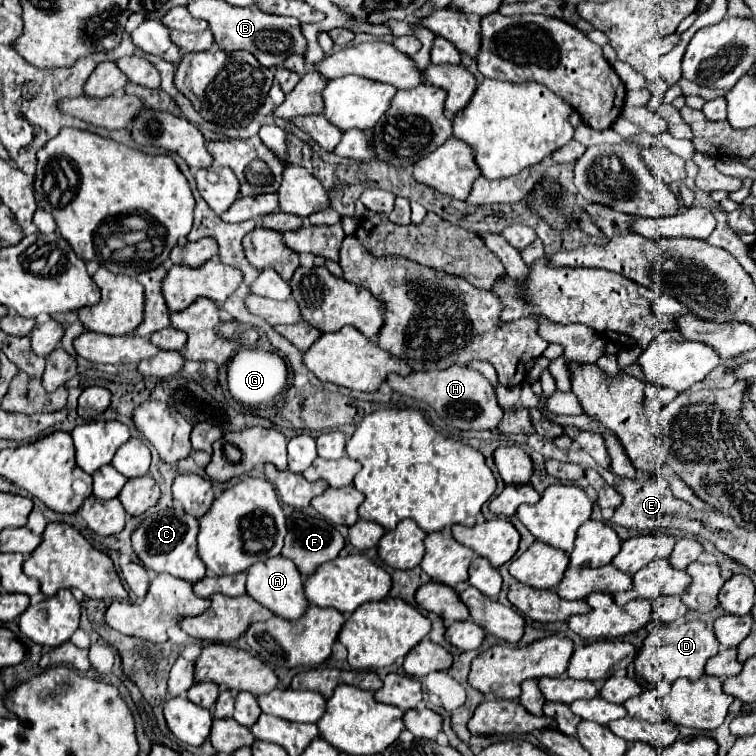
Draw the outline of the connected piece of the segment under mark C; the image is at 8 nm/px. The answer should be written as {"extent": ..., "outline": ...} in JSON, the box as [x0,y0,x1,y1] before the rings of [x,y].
{"extent":[132,507,206,583],"outline":[[[180,507],[160,509],[160,511],[148,511],[144,515],[142,525],[132,535],[132,545],[144,567],[154,569],[156,573],[170,573],[178,579],[198,583],[206,577],[206,565],[198,557],[196,535],[198,535],[198,519],[192,519]]]}

